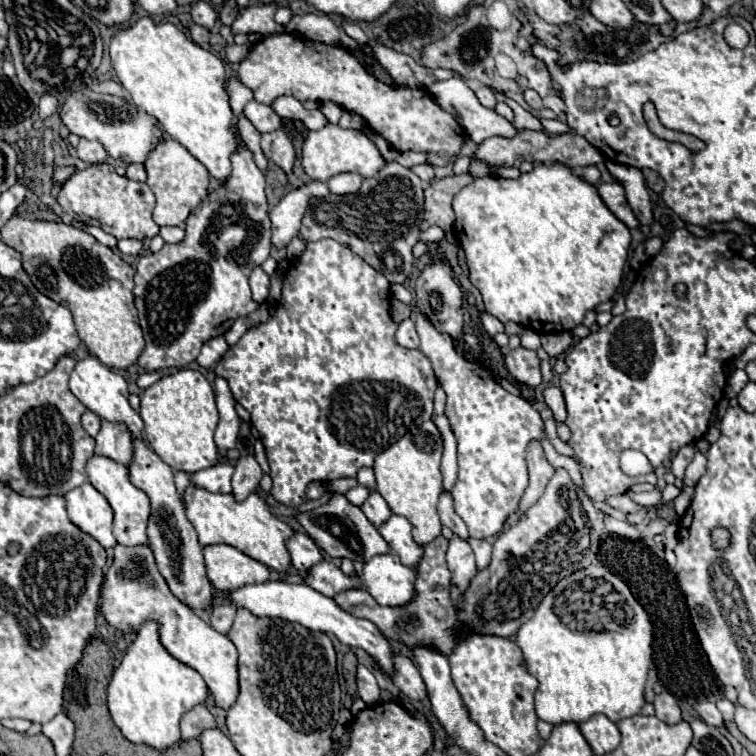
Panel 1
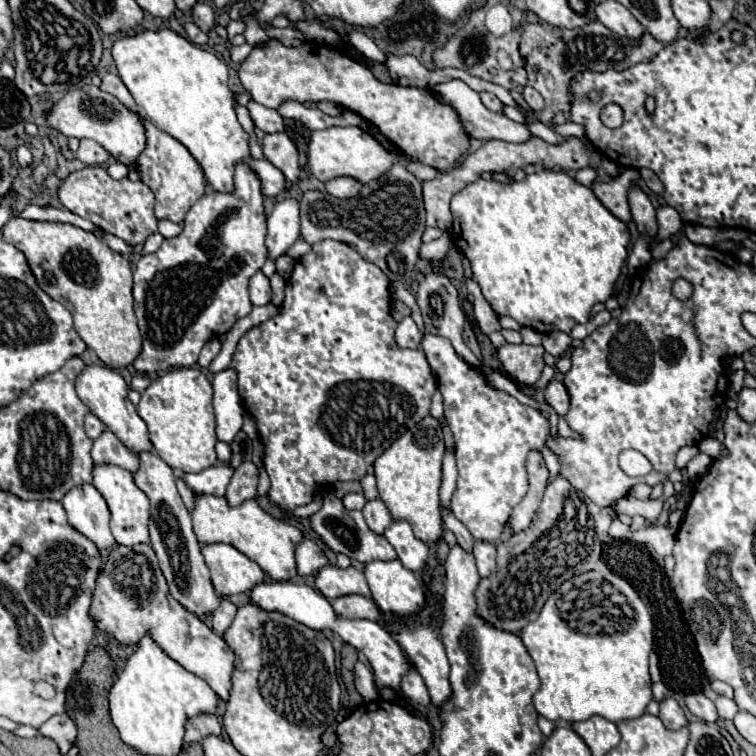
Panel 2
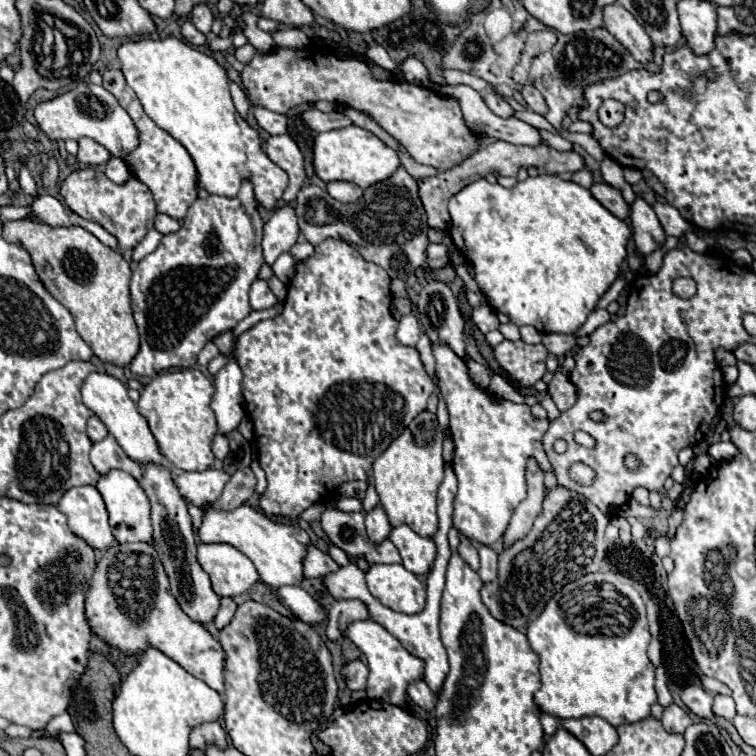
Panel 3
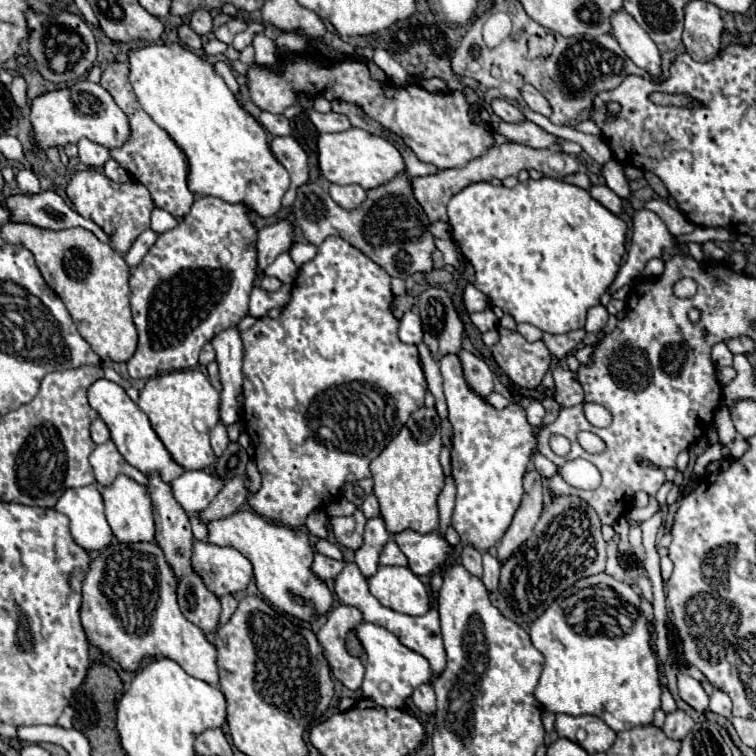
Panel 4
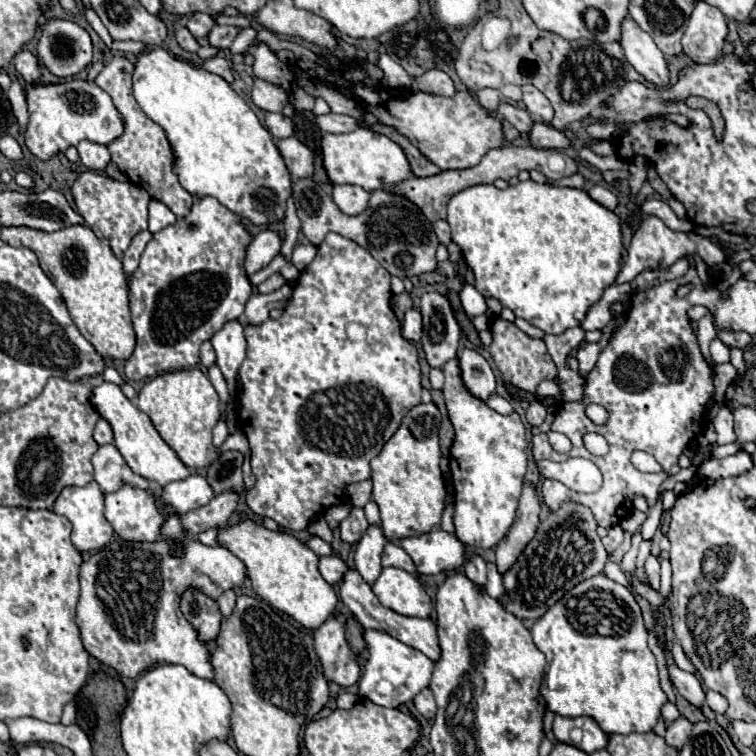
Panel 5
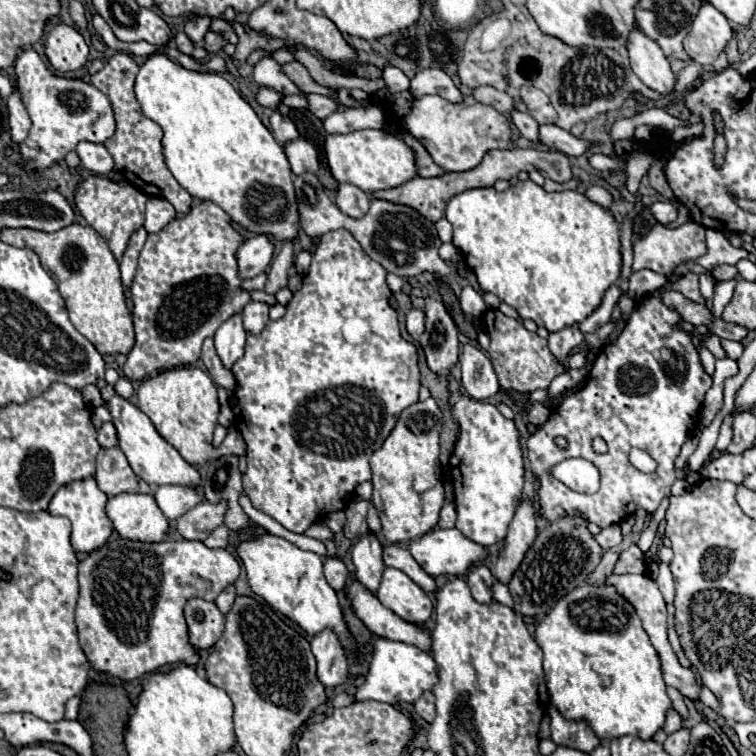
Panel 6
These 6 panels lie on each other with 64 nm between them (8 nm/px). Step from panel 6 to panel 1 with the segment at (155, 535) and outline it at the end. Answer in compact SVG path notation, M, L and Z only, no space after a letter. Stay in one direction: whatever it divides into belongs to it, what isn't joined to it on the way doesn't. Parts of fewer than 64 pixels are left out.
M94 454L88 462L86 462L86 474L88 474L88 482L100 492L104 494L104 498L108 500L108 504L114 510L114 536L118 540L118 544L122 546L140 546L140 544L148 544L146 538L146 524L148 524L148 516L150 516L150 500L148 496L136 488L130 478L128 478L128 470L124 464L118 464L106 456L98 456Z

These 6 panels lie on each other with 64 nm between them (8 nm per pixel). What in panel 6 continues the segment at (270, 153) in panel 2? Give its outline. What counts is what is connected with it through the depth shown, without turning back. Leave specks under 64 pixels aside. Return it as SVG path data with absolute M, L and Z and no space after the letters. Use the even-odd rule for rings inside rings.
M296 138L296 140L286 142L282 148L284 148L286 158L290 162L290 168L296 176L300 176L302 172L318 172L318 166L320 166L318 152L310 142ZM284 240L282 250L272 260L268 280L264 286L266 294L276 294L280 288L288 284L288 268L292 266L292 262L294 262L294 240Z

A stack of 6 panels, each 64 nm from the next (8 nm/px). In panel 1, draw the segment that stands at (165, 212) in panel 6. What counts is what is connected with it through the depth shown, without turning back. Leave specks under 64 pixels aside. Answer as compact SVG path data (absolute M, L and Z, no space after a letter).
M162 226L160 228L160 236L164 238L164 242L168 244L178 244L184 240L184 230L180 226Z

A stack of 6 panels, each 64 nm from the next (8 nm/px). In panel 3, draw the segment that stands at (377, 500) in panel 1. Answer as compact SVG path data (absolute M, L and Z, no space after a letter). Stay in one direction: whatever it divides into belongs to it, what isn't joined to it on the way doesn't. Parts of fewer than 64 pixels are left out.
M380 504L376 508L372 508L370 512L364 512L364 516L366 516L366 530L368 530L368 536L372 542L382 542L384 538L388 538L392 526Z

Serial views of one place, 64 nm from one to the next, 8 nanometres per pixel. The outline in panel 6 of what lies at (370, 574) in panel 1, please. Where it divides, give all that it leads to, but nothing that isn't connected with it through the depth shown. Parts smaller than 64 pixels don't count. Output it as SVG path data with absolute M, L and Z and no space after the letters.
M396 568L384 570L376 596L386 608L396 612L400 618L416 624L424 624L434 610L434 604L428 594L402 570Z

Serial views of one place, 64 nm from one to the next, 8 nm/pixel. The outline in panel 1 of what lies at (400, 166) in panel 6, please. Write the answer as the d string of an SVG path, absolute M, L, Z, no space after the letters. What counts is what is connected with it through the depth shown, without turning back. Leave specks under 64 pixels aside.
M326 124L324 128L316 132L308 132L302 144L302 168L308 176L320 182L328 182L332 176L340 172L358 172L360 176L368 178L368 176L374 176L384 164L386 162L380 156L378 148L372 144L372 140L364 132L344 130L338 124Z

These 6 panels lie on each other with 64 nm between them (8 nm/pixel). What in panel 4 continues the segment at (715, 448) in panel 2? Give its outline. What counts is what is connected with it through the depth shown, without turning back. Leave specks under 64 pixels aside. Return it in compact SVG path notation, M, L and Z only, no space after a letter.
M736 436L736 440L734 442L730 442L730 444L726 444L726 448L728 448L728 456L726 456L726 460L736 460L736 458L740 458L746 450L748 450L748 444L744 442L744 438L742 436Z

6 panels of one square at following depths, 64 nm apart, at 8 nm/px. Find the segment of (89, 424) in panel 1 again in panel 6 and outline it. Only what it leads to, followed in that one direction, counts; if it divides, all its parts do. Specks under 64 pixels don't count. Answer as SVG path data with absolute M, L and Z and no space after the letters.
M104 422L100 428L98 428L98 444L102 448L110 448L110 446L116 446L118 444L118 438L116 438L116 428L112 422Z

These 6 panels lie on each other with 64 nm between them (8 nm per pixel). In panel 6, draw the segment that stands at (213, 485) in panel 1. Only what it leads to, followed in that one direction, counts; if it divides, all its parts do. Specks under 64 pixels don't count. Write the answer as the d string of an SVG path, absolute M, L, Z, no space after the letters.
M168 484L168 486L160 486L154 494L156 504L160 506L160 510L164 512L164 516L168 520L176 520L178 516L186 514L190 508L194 508L196 504L204 502L206 498L202 496L202 486L194 486L194 488L182 488L178 484Z

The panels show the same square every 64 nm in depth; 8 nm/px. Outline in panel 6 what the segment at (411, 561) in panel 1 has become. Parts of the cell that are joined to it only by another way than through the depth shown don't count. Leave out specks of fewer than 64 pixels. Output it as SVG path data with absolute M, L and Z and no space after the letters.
M434 528L428 534L410 540L408 550L412 558L422 566L422 570L430 576L464 576L472 564L480 564L486 558L484 546L468 540L456 528Z

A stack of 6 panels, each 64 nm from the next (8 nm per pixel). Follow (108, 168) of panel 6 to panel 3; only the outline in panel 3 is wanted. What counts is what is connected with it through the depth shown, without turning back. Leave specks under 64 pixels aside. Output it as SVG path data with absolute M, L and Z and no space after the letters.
M80 138L78 140L80 148L78 148L78 154L76 158L82 162L82 164L88 164L88 166L100 166L100 164L106 164L110 160L110 152L100 146L98 142L90 140L90 138Z

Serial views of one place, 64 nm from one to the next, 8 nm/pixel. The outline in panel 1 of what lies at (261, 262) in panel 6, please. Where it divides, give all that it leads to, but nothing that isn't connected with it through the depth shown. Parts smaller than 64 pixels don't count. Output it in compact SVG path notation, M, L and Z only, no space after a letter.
M310 180L302 186L290 188L284 198L270 212L272 220L272 244L276 248L286 246L300 230L302 214L306 212L312 198L322 198L330 190L320 180Z

